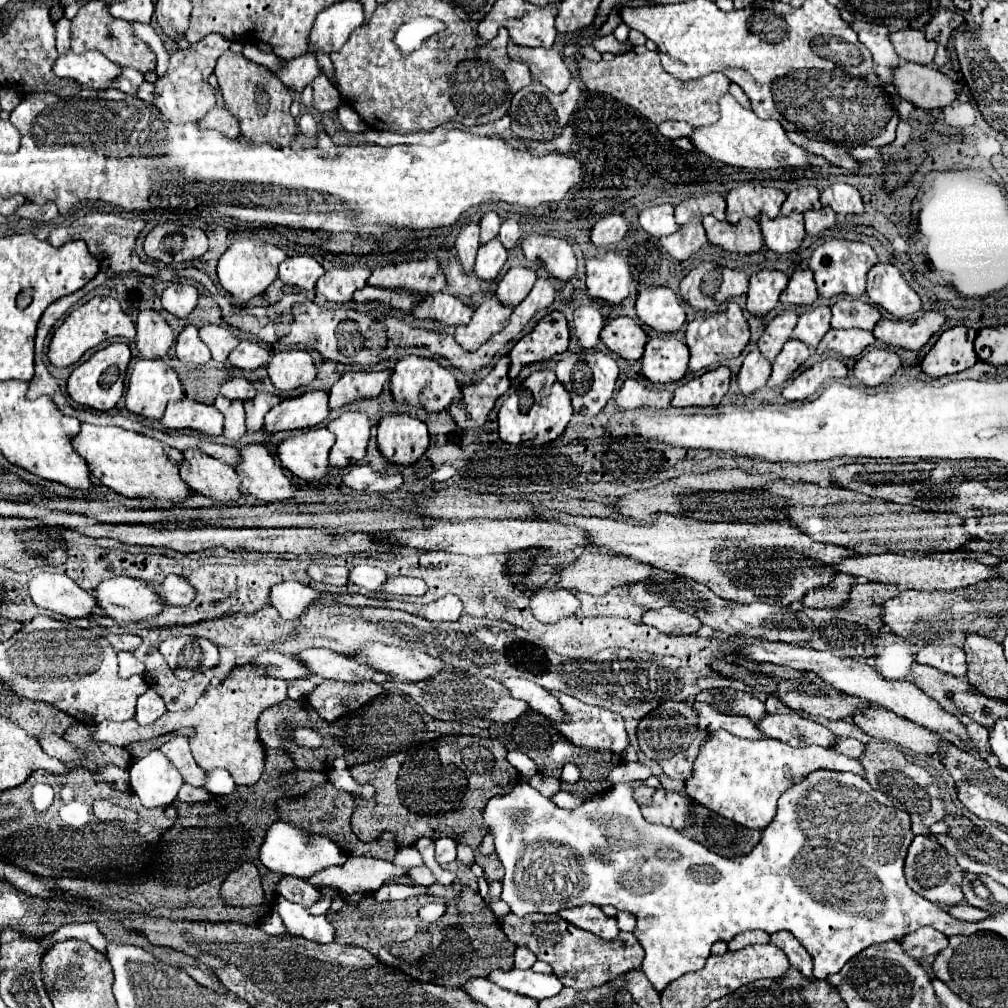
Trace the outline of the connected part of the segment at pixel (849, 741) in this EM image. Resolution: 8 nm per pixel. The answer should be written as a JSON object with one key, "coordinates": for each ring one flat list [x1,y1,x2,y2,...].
{"coordinates":[[840,738,840,742,836,742,834,746,836,750,840,750,842,754,846,754,848,758,854,758,854,760,860,760,860,756,864,756,864,744,854,740,854,738]]}

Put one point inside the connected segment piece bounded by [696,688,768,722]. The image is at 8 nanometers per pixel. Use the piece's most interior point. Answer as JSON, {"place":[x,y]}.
{"place":[725,700]}

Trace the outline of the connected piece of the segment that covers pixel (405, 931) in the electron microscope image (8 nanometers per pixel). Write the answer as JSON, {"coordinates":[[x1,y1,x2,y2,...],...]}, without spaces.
{"coordinates":[[320,888,320,892,334,896,326,918,336,930,334,940,338,944,366,948,380,962,398,968,418,982,458,988,476,976,488,978,492,970,514,968,516,944,506,938,498,918,472,888,464,888,460,902,448,906,438,922,420,920,408,906,410,900,380,904,374,900,374,894,346,896,330,888]]}

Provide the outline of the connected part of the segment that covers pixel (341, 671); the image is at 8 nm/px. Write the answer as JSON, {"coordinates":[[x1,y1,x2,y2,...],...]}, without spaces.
{"coordinates":[[316,648,316,650,302,650,298,658,306,664,308,670,312,670,314,676,320,678,336,678,336,680,346,680,346,682,378,682,376,674,378,670,356,662,356,658,346,656,346,654,336,654,332,650]]}

